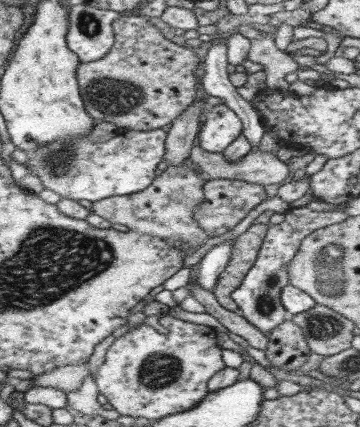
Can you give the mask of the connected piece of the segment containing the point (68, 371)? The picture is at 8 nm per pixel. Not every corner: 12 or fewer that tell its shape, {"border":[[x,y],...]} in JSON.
{"border":[[88,363],[62,365],[33,376],[31,387],[67,394],[91,374]]}

